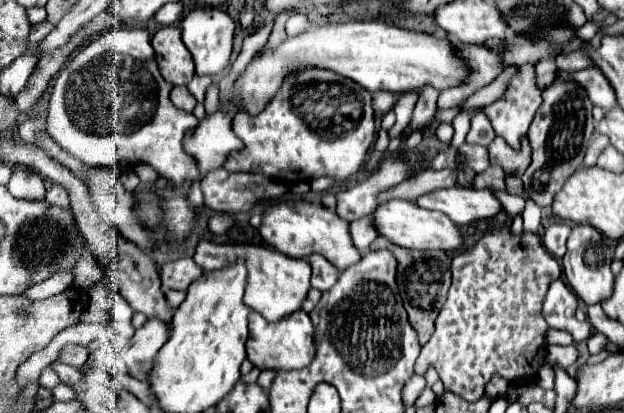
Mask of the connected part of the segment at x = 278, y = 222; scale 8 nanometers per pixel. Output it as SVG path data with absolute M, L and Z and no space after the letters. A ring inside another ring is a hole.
M277 199L265 207L265 219L259 227L259 233L265 243L275 247L277 251L295 257L295 259L307 259L311 253L323 255L331 265L335 265L339 271L345 271L349 265L355 265L361 259L361 253L351 241L349 235L349 223L337 217L335 211L325 209L319 201L283 201Z

